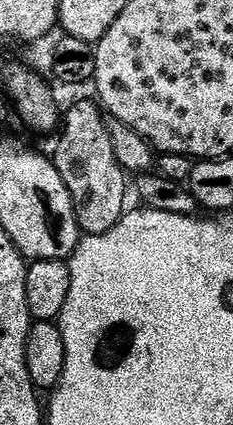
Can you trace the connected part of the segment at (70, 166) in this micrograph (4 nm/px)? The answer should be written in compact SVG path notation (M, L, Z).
M96 101L77 102L63 114L63 127L60 129L61 143L51 154L53 166L63 176L71 192L77 225L85 234L102 234L127 212L125 206L126 171L121 169L111 144L111 132L107 115Z

